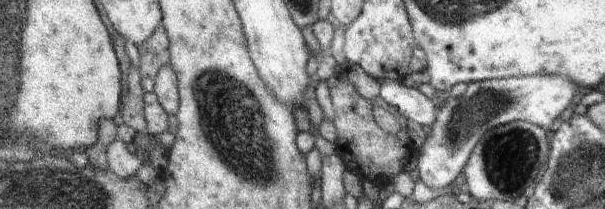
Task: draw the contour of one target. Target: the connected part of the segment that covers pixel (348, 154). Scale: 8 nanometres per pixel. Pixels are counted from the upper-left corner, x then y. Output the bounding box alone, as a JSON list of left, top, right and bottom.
[327,67,420,187]

